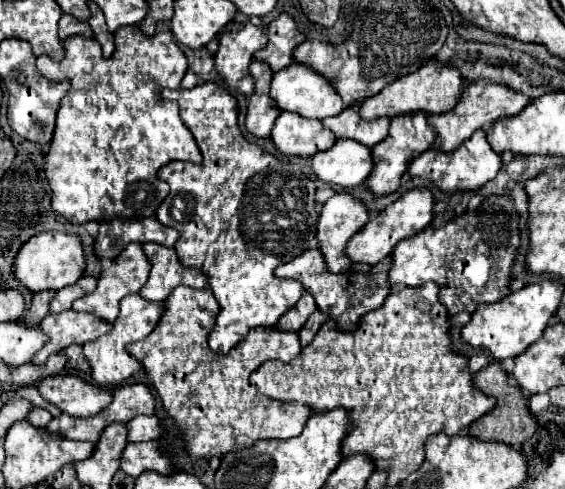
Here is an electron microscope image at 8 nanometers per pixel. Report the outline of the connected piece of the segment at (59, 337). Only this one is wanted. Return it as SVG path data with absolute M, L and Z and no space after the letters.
M66 310L60 314L48 314L42 320L40 328L48 336L48 342L38 354L32 356L32 364L44 364L50 354L58 354L70 344L84 344L88 340L96 340L110 332L112 326L96 316Z

